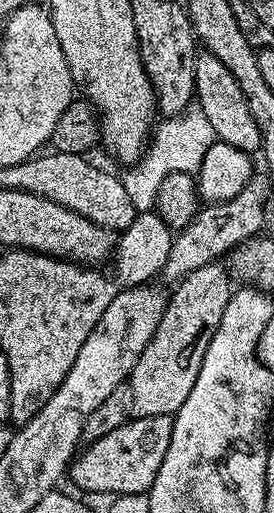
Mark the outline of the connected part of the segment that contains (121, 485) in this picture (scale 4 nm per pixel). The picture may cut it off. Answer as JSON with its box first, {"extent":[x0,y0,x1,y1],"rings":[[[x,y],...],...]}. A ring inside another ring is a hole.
{"extent":[67,415,172,497],"rings":[[[172,415],[130,418],[119,425],[119,429],[107,433],[107,437],[99,437],[99,441],[88,444],[84,448],[86,451],[82,450],[72,460],[67,471],[68,478],[73,478],[78,492],[106,491],[109,497],[146,494],[155,481],[155,473],[159,473],[159,465],[163,465],[167,445],[171,445],[172,428]]]}

